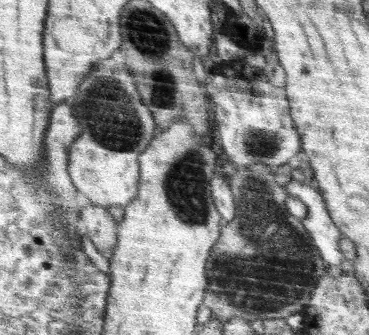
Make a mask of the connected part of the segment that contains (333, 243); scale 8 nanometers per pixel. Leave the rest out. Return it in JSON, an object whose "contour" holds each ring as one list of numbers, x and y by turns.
{"contour":[[293,179,286,188,292,197,300,199,308,207,308,215,303,222,328,265,342,265,347,259,342,242,345,235,336,225,324,194,311,184]]}

